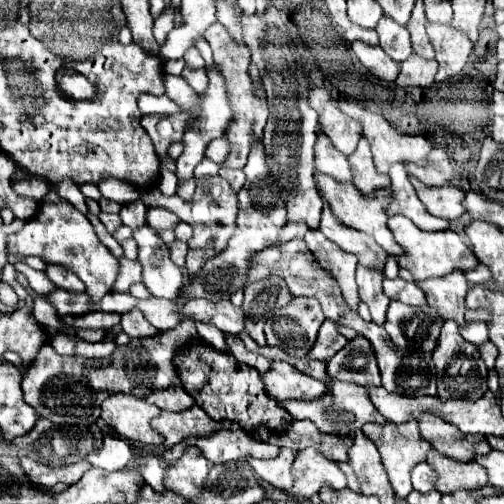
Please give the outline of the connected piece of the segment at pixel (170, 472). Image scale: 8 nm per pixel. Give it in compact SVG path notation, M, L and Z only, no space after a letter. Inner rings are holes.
M188 446L188 450L180 456L180 462L166 468L166 486L180 496L194 498L202 492L208 472L208 460L200 454L200 450L196 450L196 446Z

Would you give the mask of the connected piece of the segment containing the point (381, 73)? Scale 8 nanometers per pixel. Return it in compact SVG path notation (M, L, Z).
M354 42L352 50L358 56L358 60L362 62L362 66L368 68L368 72L372 76L376 76L378 80L384 80L384 82L396 80L398 64L392 58L388 58L388 54L380 46L368 46L364 42Z

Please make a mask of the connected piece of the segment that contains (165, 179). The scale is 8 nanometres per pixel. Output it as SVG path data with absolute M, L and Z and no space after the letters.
M162 170L159 184L158 189L163 195L172 196L176 193L178 178L176 178L176 174L172 174L168 170Z

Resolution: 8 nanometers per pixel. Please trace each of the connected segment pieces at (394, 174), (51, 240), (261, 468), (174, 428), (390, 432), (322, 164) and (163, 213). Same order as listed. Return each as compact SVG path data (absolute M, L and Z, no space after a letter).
M394 164L388 170L388 176L392 180L392 200L388 204L386 214L388 216L396 216L402 214L406 218L410 218L420 230L428 230L428 232L438 232L438 230L448 230L450 222L444 218L436 218L432 214L428 214L424 210L424 204L420 202L420 198L416 196L416 190L408 178L406 166L404 164Z
M46 198L38 216L32 222L26 222L20 232L8 236L8 252L40 256L46 264L60 264L66 270L72 270L86 284L86 294L94 302L112 290L118 274L118 258L114 258L108 248L100 244L88 218L82 212L72 210L72 206L64 200L50 202L50 198Z
M284 448L280 456L272 458L272 460L258 460L258 458L248 458L252 470L258 474L258 478L262 478L264 482L284 490L292 486L292 478L290 478L290 468L294 462L294 452L290 448Z
M192 406L184 412L162 412L152 420L152 428L164 436L164 444L172 448L190 436L210 436L222 428L228 428L228 422L216 422L200 406Z
M412 418L412 420L404 422L404 424L394 424L394 422L386 422L382 426L378 426L378 424L366 424L362 428L362 432L364 432L366 438L370 438L376 444L376 448L378 448L378 452L382 456L384 468L388 472L390 484L394 488L394 494L398 498L406 498L412 492L412 484L410 484L410 472L412 472L412 468L418 462L424 462L428 450L432 448L426 440L420 438L420 434L418 434L418 422Z
M318 132L316 146L314 146L314 166L318 172L330 174L340 182L350 182L352 174L348 168L348 158L340 154L332 142L328 142L328 136L324 132Z
M148 208L146 220L154 230L164 230L164 228L174 228L180 220L174 212L164 210L164 208Z

